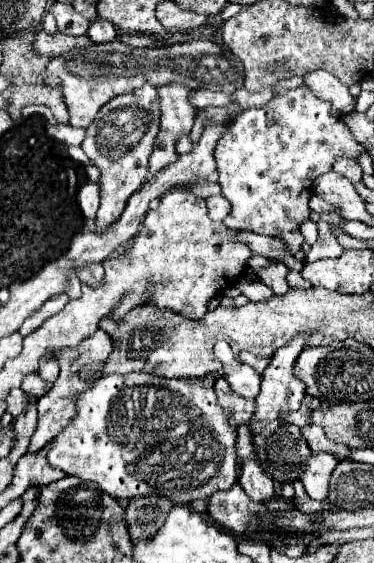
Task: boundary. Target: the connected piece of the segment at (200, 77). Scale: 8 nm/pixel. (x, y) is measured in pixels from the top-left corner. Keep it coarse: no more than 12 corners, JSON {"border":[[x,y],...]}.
{"border":[[118,37],[90,59],[54,57],[69,124],[87,128],[116,95],[180,83],[244,87],[242,61],[198,39],[130,47]]}

